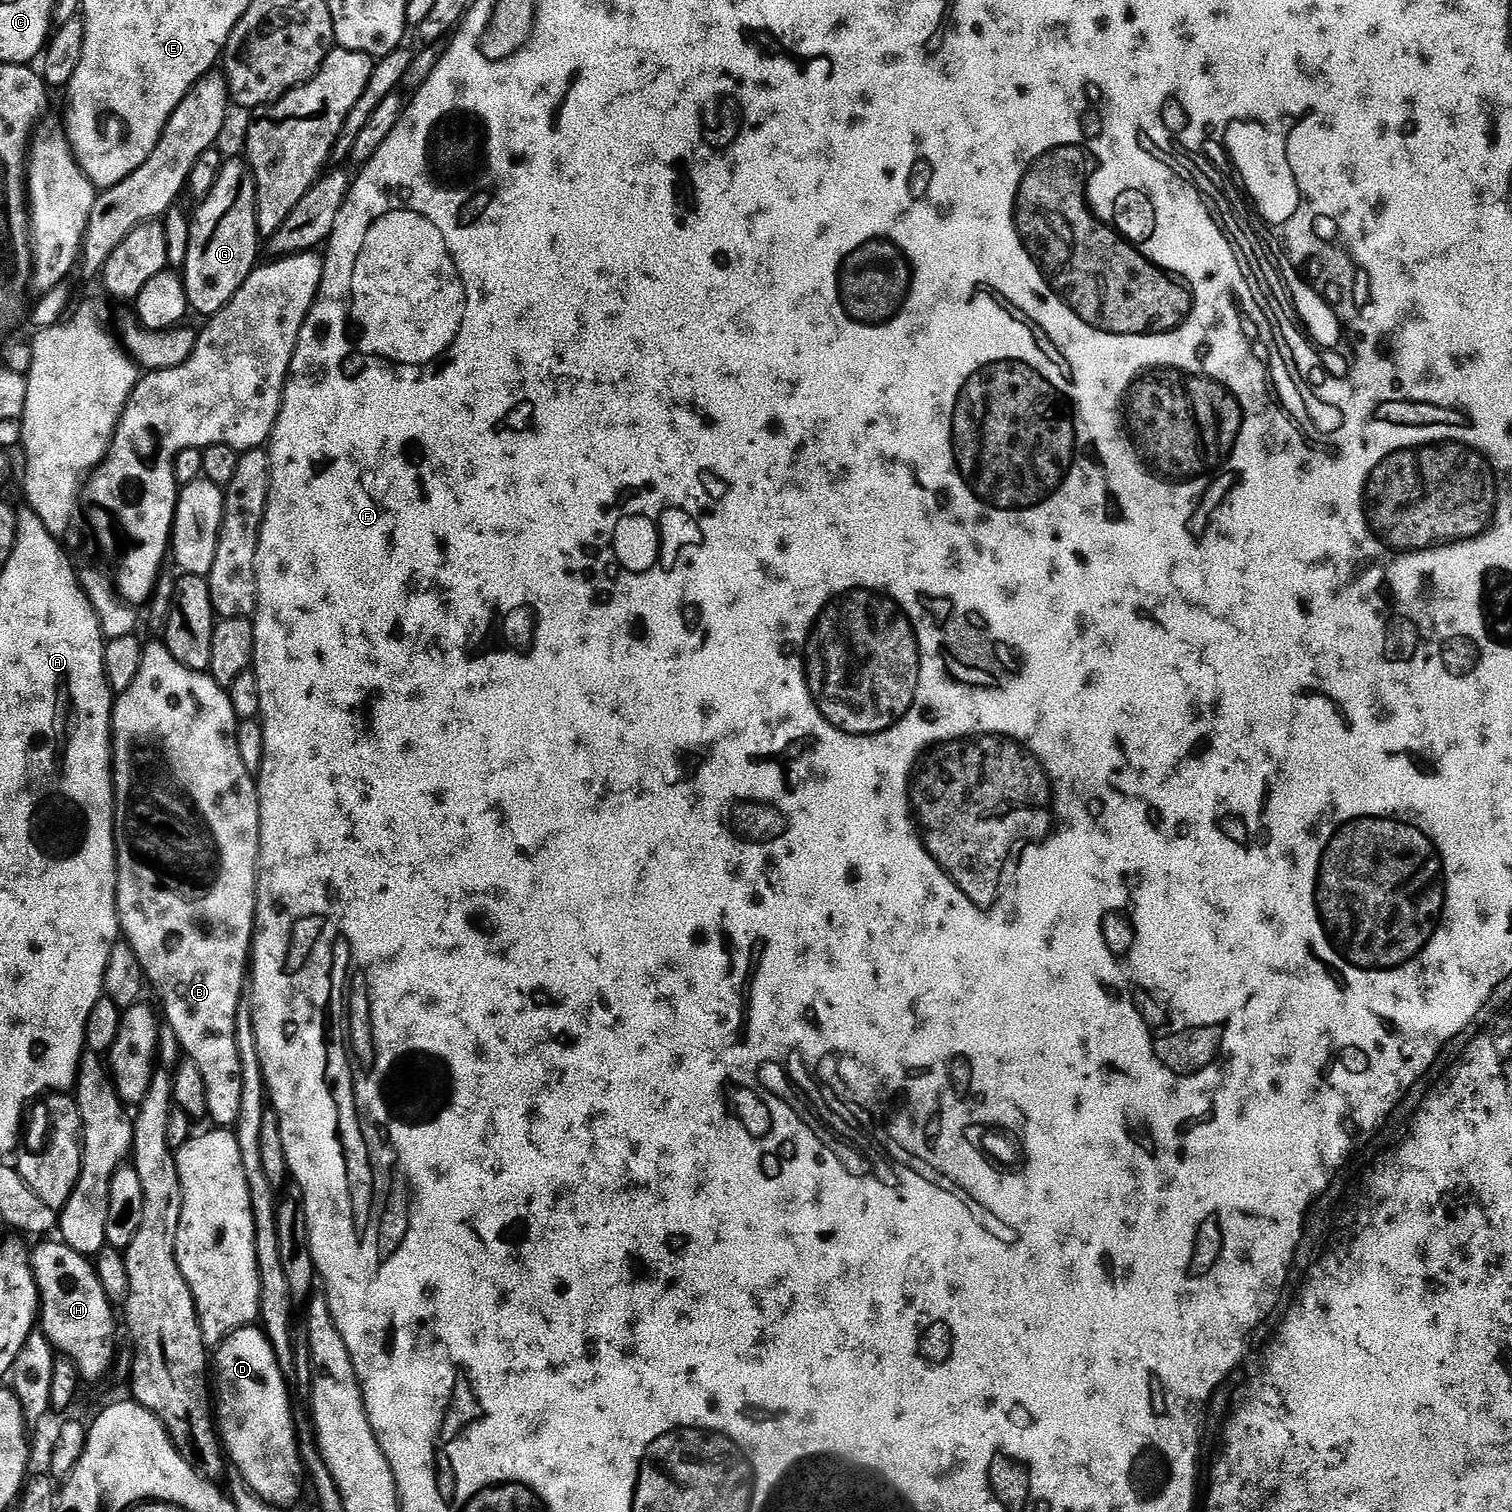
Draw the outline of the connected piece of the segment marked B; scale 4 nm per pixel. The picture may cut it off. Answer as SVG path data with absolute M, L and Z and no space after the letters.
M151 642L145 643L144 653L142 654L142 666L138 666L138 674L135 675L134 682L130 682L127 690L115 697L112 705L112 751L114 753L112 784L116 787L116 905L120 911L120 930L123 939L134 950L134 954L138 954L140 965L144 967L145 977L150 981L151 987L152 984L156 987L156 992L160 995L161 1002L164 1003L162 1016L166 1021L167 1027L177 1036L177 1042L181 1046L183 1055L191 1063L198 1066L198 1070L206 1082L208 1101L210 1102L210 1120L216 1126L232 1126L232 1123L239 1118L240 1111L244 1108L244 1076L240 1073L240 1048L236 1045L236 1019L240 1016L240 995L243 992L245 995L246 992L246 969L250 964L252 934L256 926L256 893L258 891L258 865L260 863L260 793L253 773L251 776L248 773L247 766L244 765L244 756L240 753L240 740L236 737L236 724L238 725L238 717L232 705L232 699L228 697L227 691L221 688L212 679L211 675L195 672L186 666L182 666L182 662L178 662L174 658L174 654L170 654L170 650L162 642L156 642L156 644L151 644Z

